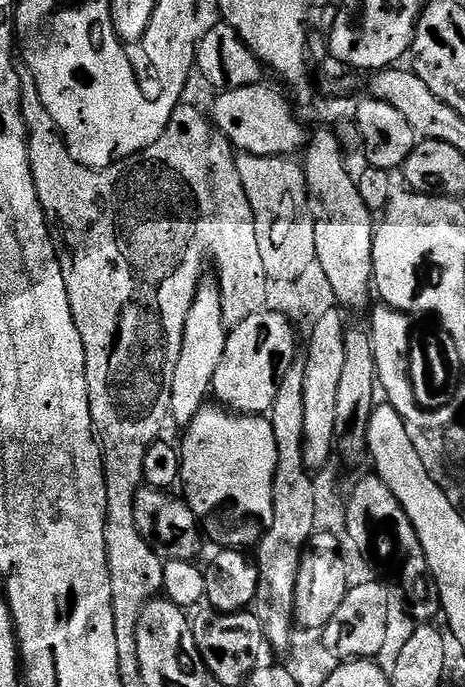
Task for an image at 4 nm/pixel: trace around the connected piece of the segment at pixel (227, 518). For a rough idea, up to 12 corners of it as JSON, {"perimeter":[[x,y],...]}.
{"perimeter":[[206,406],[179,441],[183,499],[224,548],[272,522],[267,415]]}

